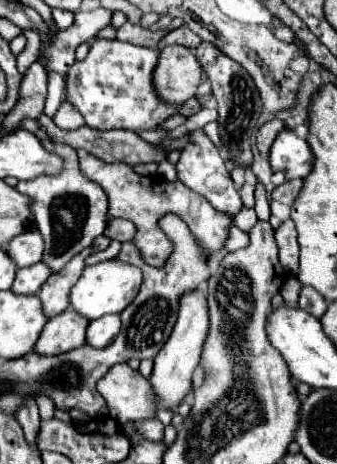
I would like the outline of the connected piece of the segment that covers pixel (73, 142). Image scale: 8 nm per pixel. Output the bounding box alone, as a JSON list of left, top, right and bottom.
[39,115,167,165]

